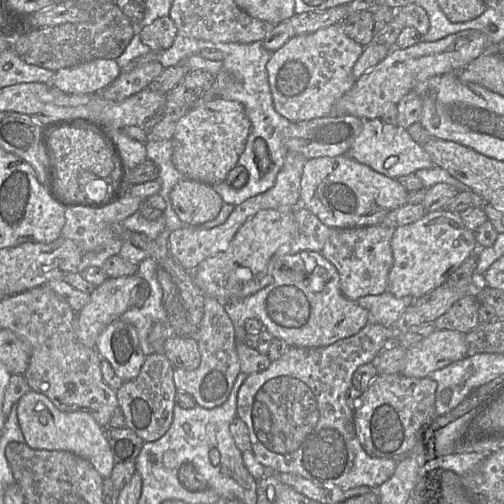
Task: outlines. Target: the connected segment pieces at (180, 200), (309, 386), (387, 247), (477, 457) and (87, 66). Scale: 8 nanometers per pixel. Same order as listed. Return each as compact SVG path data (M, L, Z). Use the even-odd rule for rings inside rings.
M190 179L179 181L172 188L170 199L178 218L189 225L213 220L224 204L211 185Z
M370 321L357 334L338 340L326 347L300 348L289 347L288 350L277 360L272 361L270 366L261 372L248 375L245 382L238 392L237 417L240 418L248 427L252 452L256 460L264 465L269 473L291 473L302 476L315 483L325 485L329 488L341 488L348 490L358 486L368 486L377 491L377 488L387 481L395 471L397 461L394 459L372 457L363 449L354 426L354 408L350 407L346 401L346 393L352 386L352 376L355 370L366 363L372 363L374 358L388 345L398 345L391 342L393 330L391 326L384 326L377 322Z
M376 225L346 229L332 229L321 254L336 268L340 290L351 301L387 291L389 272L393 266L391 240L394 229Z
M457 452L428 460L418 470L418 481L424 477L427 472L436 468L451 470L461 476L467 471L473 469L491 453L493 452Z
M94 59L55 71L54 87L68 94L100 94L121 74L115 59Z

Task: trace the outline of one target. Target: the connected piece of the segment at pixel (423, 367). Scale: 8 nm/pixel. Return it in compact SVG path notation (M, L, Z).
M434 330L429 336L406 350L400 374L424 378L468 355L466 334L451 330Z

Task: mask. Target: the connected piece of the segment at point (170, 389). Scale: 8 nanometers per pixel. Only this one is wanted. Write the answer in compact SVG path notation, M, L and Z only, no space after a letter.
M154 352L146 356L139 375L117 390L118 406L124 414L126 427L144 442L159 440L171 427L177 393L173 373L174 367L164 353Z

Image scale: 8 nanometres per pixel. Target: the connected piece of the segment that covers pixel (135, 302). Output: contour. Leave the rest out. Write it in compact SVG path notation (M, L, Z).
M135 275L107 278L90 294L86 306L77 313L76 336L87 347L95 348L101 332L131 308L144 305L150 295L150 286L142 277Z

